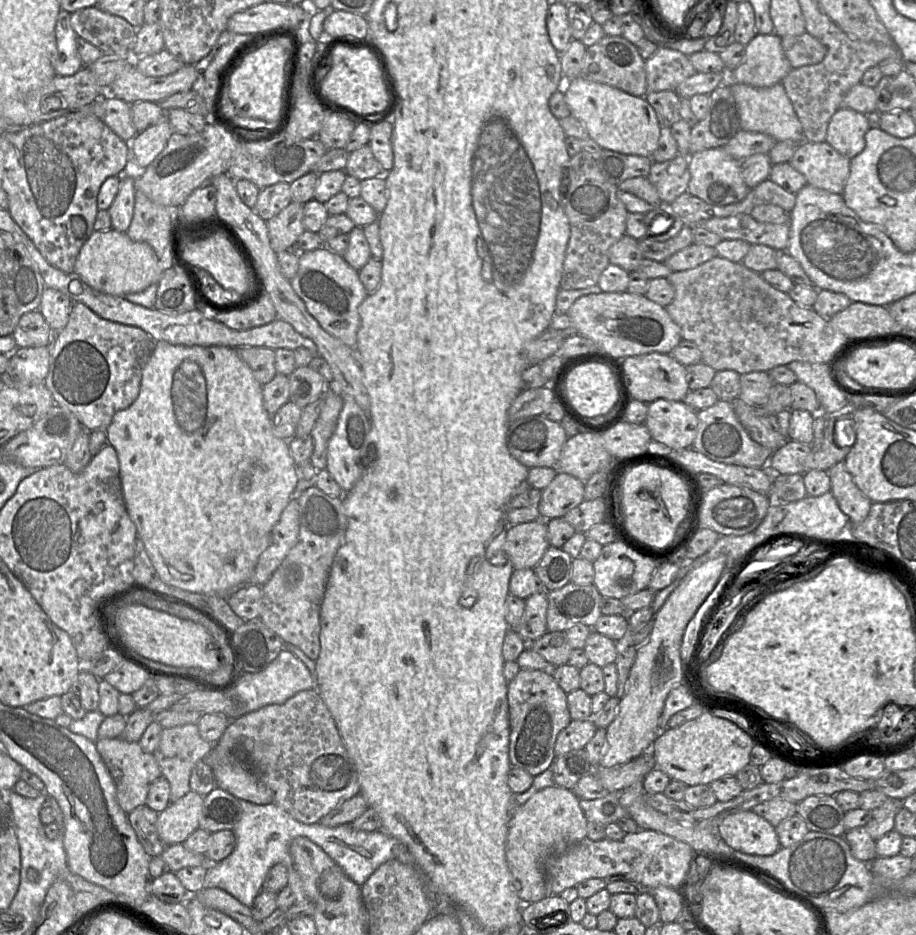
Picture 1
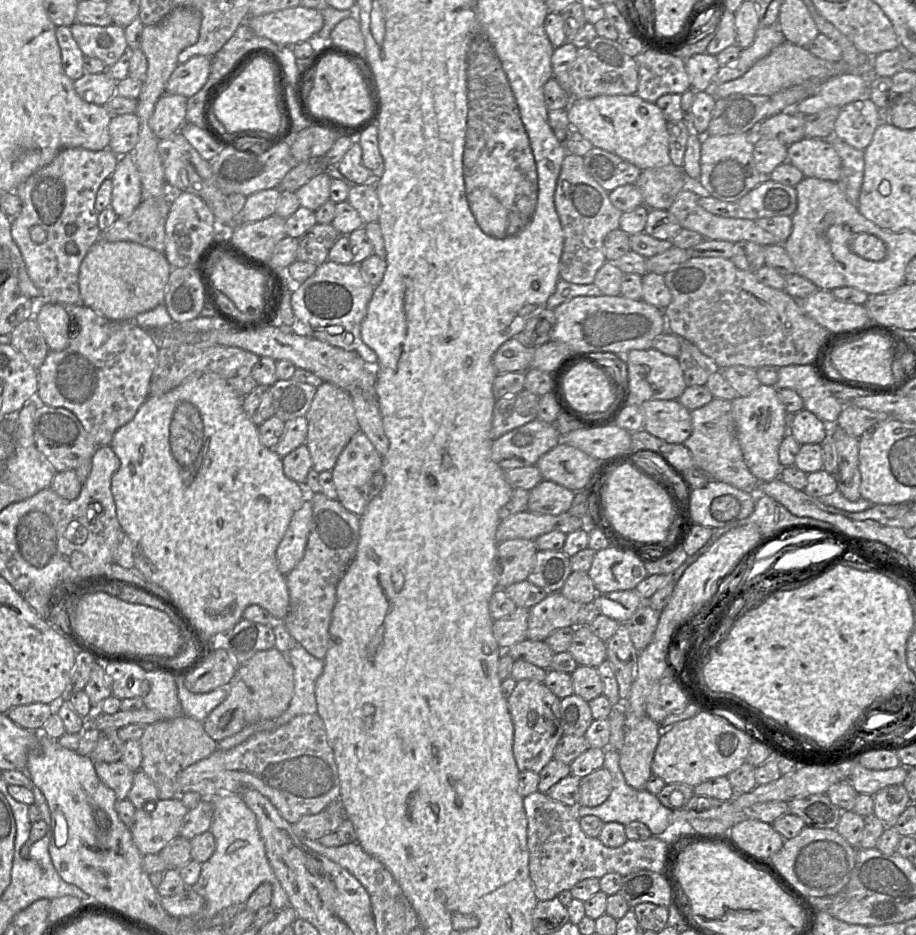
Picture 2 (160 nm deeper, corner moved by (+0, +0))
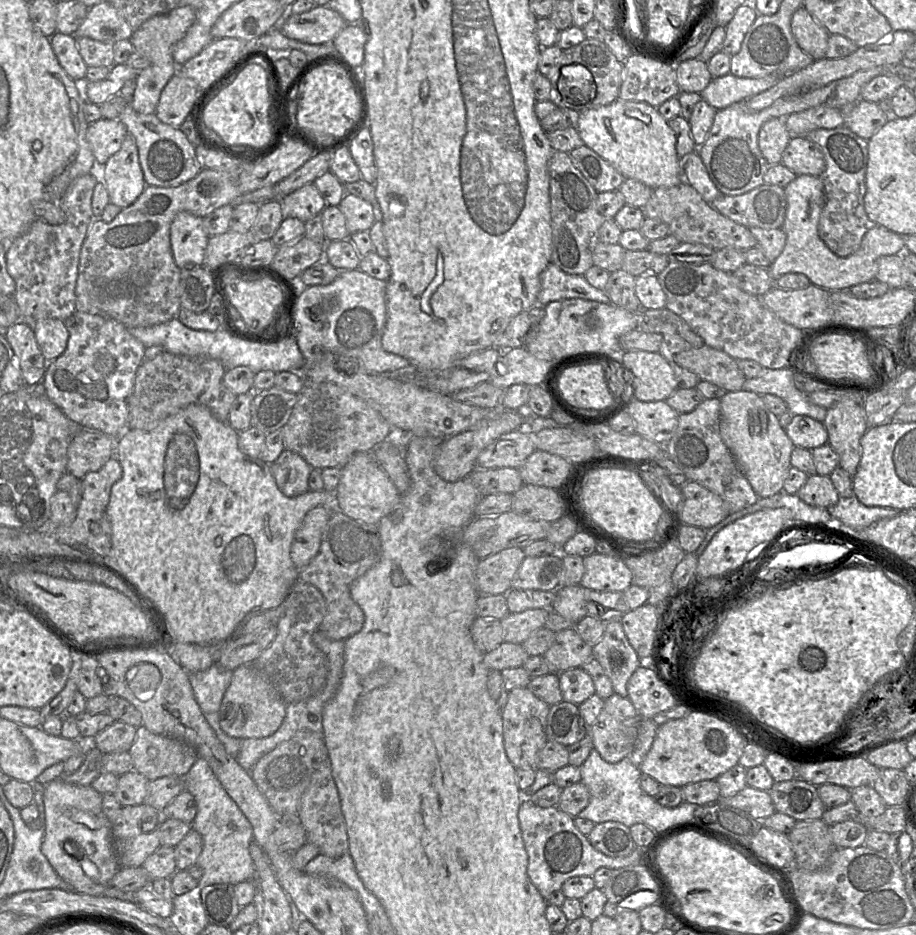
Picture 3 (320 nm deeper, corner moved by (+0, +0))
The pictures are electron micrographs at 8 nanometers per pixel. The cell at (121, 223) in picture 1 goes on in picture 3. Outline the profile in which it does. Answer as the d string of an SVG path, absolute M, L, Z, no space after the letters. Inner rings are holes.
M128 135L120 150L97 172L105 184L109 201L121 209L132 205L145 189L146 182L139 162L135 140Z

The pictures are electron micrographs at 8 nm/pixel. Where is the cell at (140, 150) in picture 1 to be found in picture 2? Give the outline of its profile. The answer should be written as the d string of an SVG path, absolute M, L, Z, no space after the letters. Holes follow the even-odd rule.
M165 93L157 101L150 119L150 128L158 140L178 132L186 122L187 99Z

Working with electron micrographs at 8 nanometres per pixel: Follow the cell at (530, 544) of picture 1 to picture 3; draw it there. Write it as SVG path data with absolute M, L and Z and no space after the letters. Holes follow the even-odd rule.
M507 548L480 559L475 572L479 594L506 595L525 557L523 549Z

